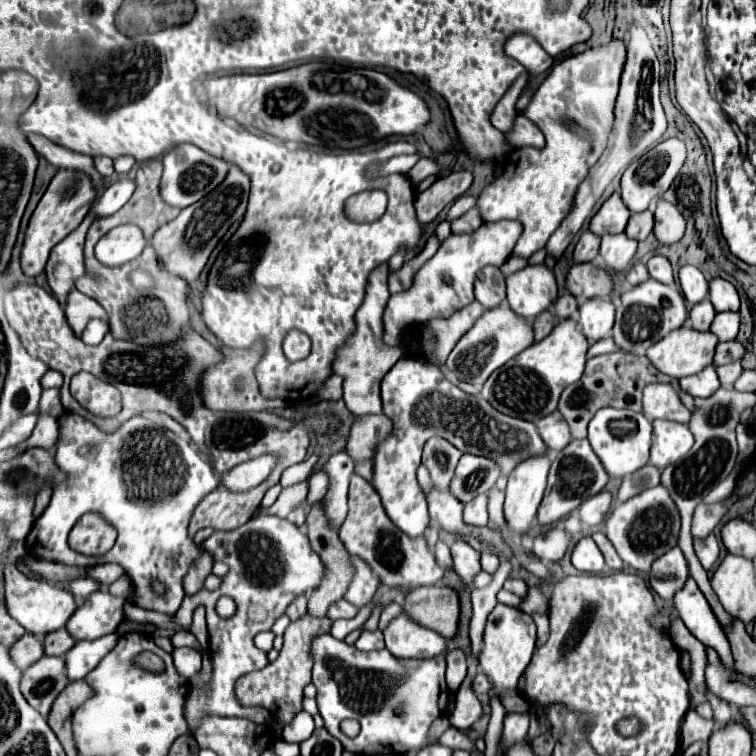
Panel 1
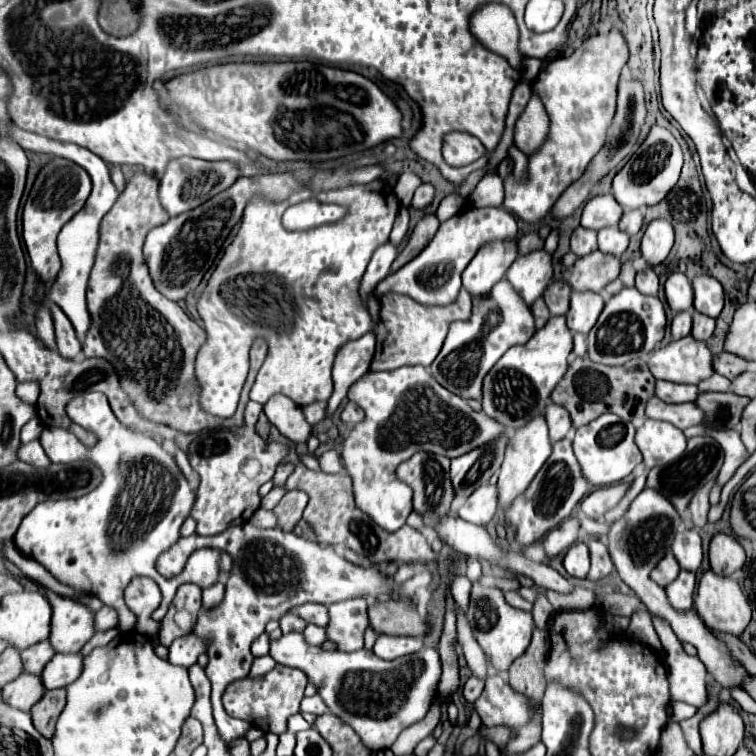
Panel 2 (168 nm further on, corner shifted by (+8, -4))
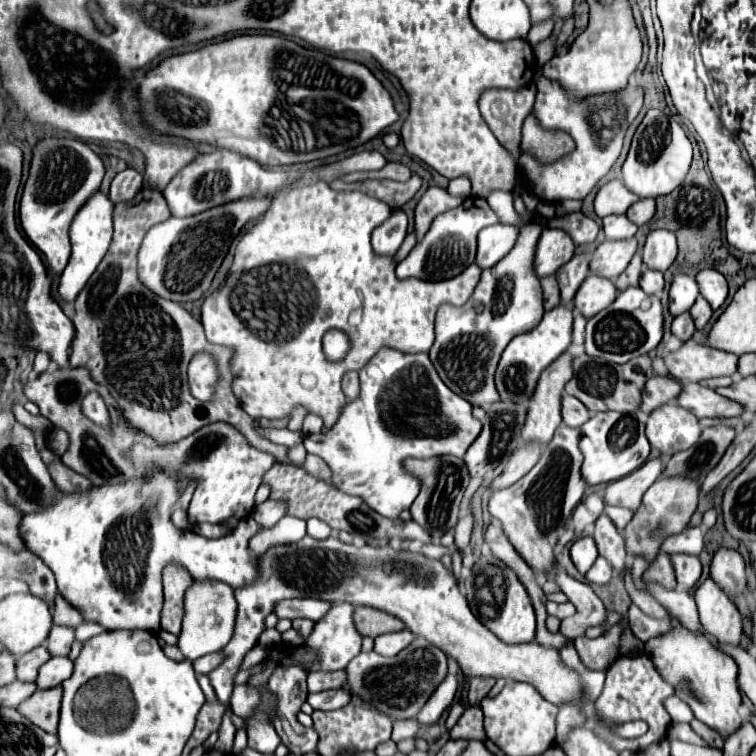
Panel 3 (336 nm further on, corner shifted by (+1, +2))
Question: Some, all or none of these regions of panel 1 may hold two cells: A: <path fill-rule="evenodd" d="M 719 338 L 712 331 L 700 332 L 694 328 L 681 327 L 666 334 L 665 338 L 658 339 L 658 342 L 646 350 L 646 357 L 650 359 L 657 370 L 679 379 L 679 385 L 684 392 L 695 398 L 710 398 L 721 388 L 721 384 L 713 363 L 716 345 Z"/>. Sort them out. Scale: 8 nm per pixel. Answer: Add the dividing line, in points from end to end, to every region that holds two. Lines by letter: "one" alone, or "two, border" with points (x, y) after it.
A: two, border (713, 363), (709, 363), (696, 373), (682, 376), (679, 379)

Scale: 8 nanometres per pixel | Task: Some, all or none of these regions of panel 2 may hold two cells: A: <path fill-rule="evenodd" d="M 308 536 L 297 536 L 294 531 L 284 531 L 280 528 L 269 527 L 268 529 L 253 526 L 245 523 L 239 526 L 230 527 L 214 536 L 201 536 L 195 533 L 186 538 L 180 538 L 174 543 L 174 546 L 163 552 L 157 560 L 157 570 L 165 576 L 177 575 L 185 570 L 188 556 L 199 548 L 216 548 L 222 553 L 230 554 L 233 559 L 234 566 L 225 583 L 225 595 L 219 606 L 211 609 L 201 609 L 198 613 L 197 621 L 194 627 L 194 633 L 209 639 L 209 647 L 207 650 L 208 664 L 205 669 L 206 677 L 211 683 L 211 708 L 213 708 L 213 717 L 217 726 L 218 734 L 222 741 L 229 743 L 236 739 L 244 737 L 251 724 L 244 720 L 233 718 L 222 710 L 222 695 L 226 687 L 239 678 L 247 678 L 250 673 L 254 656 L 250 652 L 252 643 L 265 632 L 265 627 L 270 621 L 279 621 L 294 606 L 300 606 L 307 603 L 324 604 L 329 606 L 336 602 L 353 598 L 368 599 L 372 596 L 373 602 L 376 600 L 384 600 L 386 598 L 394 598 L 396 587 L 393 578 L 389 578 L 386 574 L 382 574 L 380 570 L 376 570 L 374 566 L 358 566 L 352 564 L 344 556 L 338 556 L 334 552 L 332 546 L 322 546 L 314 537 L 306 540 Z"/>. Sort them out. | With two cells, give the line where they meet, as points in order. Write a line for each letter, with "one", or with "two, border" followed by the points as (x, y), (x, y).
A: one

